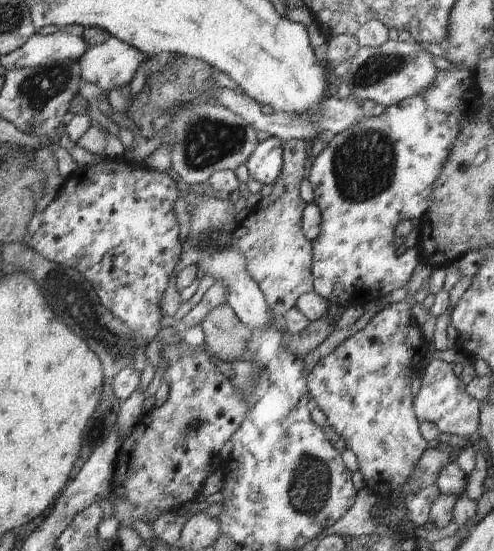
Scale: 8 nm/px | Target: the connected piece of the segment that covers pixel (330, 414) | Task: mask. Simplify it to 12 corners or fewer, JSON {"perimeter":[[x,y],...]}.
{"perimeter":[[408,300],[307,372],[365,487],[428,523],[403,485],[428,442],[411,383],[430,349]]}

